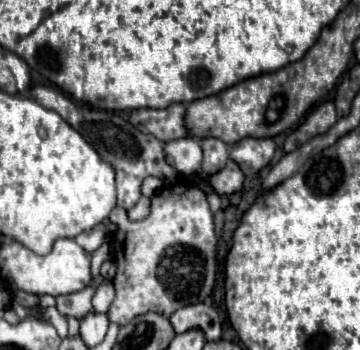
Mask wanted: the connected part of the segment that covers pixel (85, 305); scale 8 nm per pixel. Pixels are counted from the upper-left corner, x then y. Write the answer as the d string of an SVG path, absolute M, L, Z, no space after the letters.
M96 276L94 282L92 282L92 286L84 288L82 292L68 294L68 296L58 296L58 298L56 298L56 308L60 310L60 314L62 314L64 318L74 316L74 318L82 320L86 314L94 312L94 308L92 308L92 296L94 296L96 288L98 288L102 282L104 282L104 278L102 278L102 276Z

